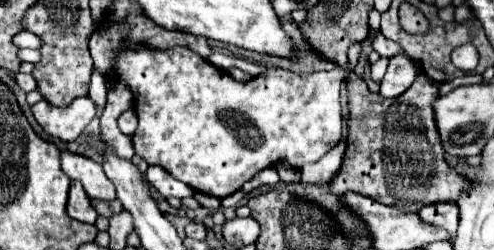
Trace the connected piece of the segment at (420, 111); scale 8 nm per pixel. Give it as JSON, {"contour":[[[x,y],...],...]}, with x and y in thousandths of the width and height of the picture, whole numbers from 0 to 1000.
{"contour":[[[704,276],[704,596],[684,700],[664,732],[676,780],[721,764],[773,820],[798,820],[842,852],[854,820],[879,804],[927,804],[935,756],[964,732],[927,700],[899,644],[887,516],[879,500],[879,404],[887,396],[887,332],[870,324],[858,292],[802,396],[773,396],[745,364],[741,324]]]}

